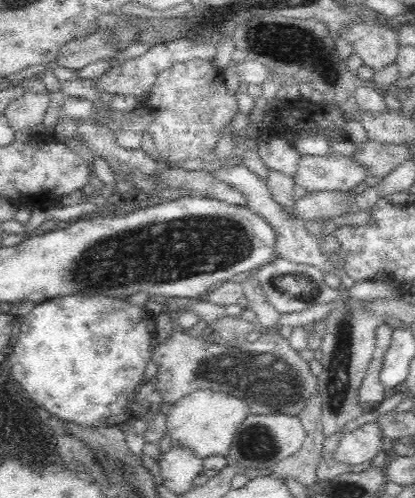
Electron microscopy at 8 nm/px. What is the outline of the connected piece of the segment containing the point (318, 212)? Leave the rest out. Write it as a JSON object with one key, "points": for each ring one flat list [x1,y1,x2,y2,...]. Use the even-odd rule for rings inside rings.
{"points":[[348,190,307,192,298,198,295,210,305,220,344,216,358,211,355,196,356,193]]}

